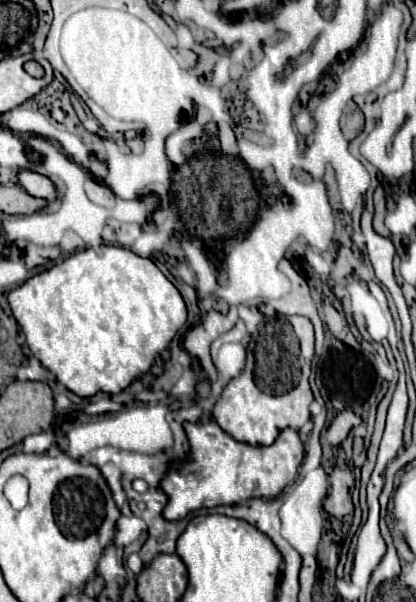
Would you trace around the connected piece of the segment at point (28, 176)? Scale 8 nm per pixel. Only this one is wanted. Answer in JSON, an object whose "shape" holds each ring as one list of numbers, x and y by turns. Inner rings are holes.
{"shape":[[19,171,17,175,17,183,33,197,41,197,45,201,55,201,57,199,57,191,53,187,53,183,35,171]]}

